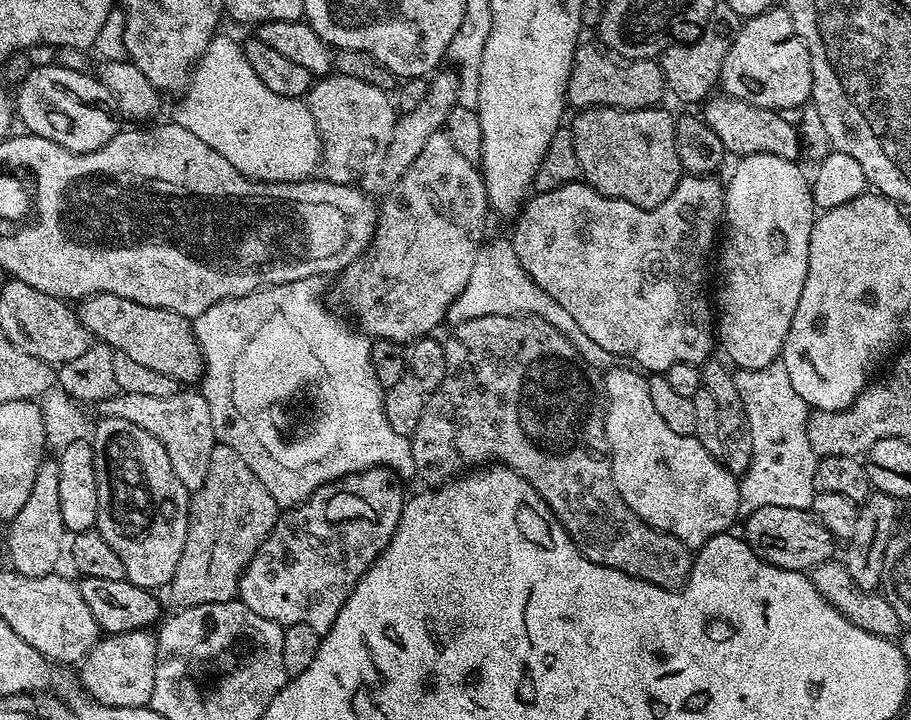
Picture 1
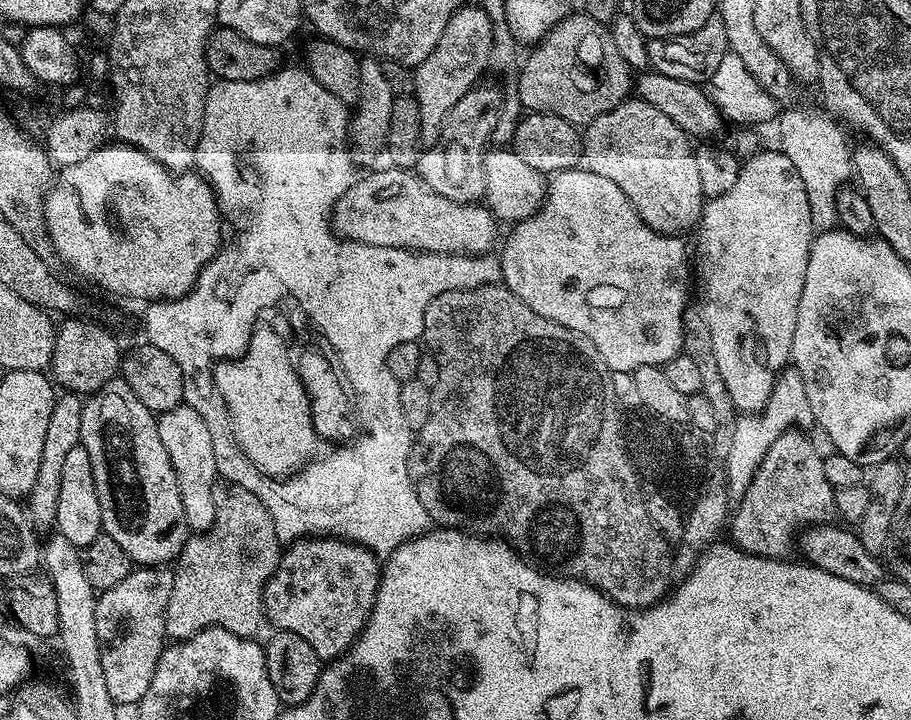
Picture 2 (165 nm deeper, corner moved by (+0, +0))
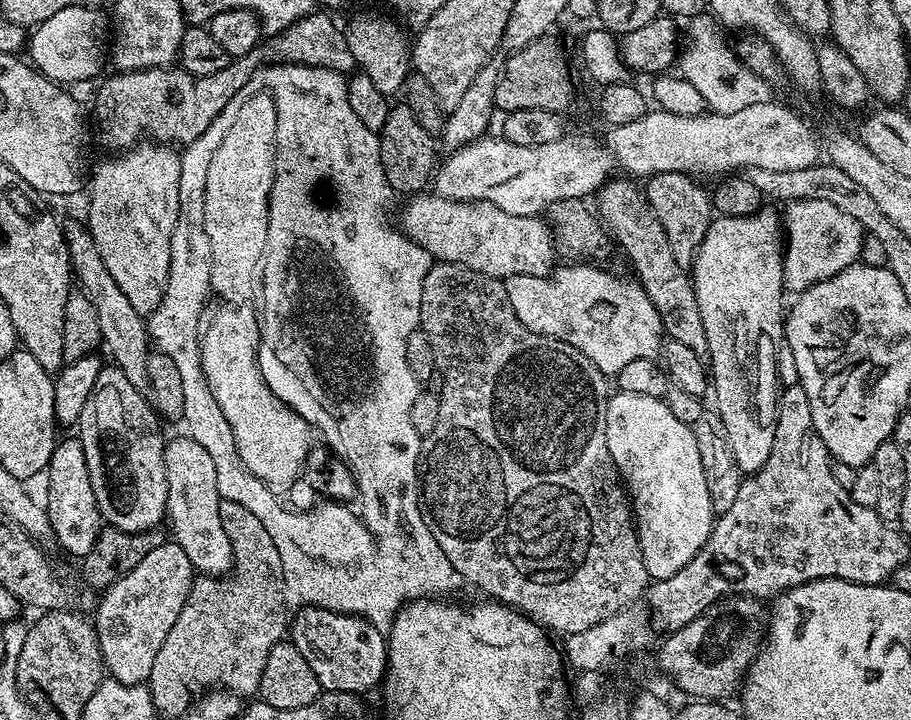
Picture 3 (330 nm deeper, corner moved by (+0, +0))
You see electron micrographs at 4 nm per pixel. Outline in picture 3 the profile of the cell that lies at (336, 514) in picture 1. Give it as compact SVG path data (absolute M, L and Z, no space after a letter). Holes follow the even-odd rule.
M301 607L290 620L290 642L310 662L314 678L325 692L354 692L365 694L379 685L388 667L386 636L358 615L332 612L330 609Z

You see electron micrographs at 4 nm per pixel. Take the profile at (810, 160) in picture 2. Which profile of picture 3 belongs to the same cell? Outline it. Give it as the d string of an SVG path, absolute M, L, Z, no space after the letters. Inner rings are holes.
M822 199L793 200L785 208L787 210L782 214L785 238L783 282L789 293L805 293L811 285L825 281L857 263L866 234L854 218Z

